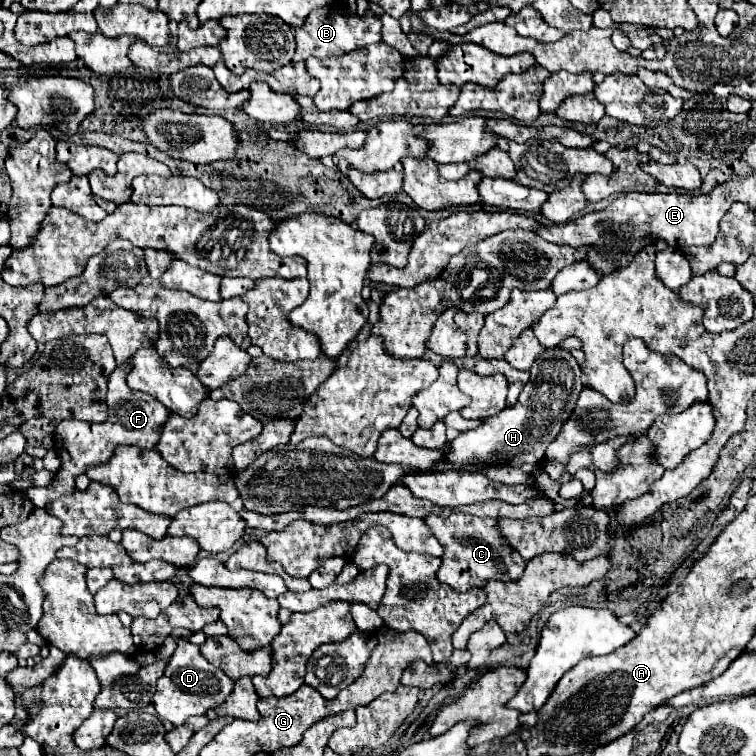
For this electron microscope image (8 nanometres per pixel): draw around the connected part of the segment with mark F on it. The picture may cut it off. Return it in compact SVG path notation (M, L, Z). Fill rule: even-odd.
M128 363L118 365L114 369L114 373L108 377L108 421L106 423L92 425L87 421L71 419L60 421L60 425L56 425L54 449L56 449L58 457L62 459L62 467L60 467L60 473L54 475L54 481L48 487L26 491L26 495L34 507L46 509L58 497L72 495L76 491L74 479L78 475L86 473L86 469L90 465L108 463L108 459L112 457L112 453L118 445L136 445L140 449L152 449L156 445L156 441L160 439L160 425L164 425L164 421L170 417L170 413L154 397L146 397L146 393L128 389L128 385L126 385L128 369L132 369L132 365L128 365Z

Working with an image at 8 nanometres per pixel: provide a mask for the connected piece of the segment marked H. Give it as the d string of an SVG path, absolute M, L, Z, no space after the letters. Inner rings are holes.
M562 347L544 349L530 367L530 381L524 385L518 403L484 419L480 427L452 439L444 453L444 461L456 465L456 471L468 471L466 467L474 465L482 473L486 467L498 465L538 465L544 459L546 447L556 439L564 421L568 421L576 409L582 389L582 371L576 359Z

